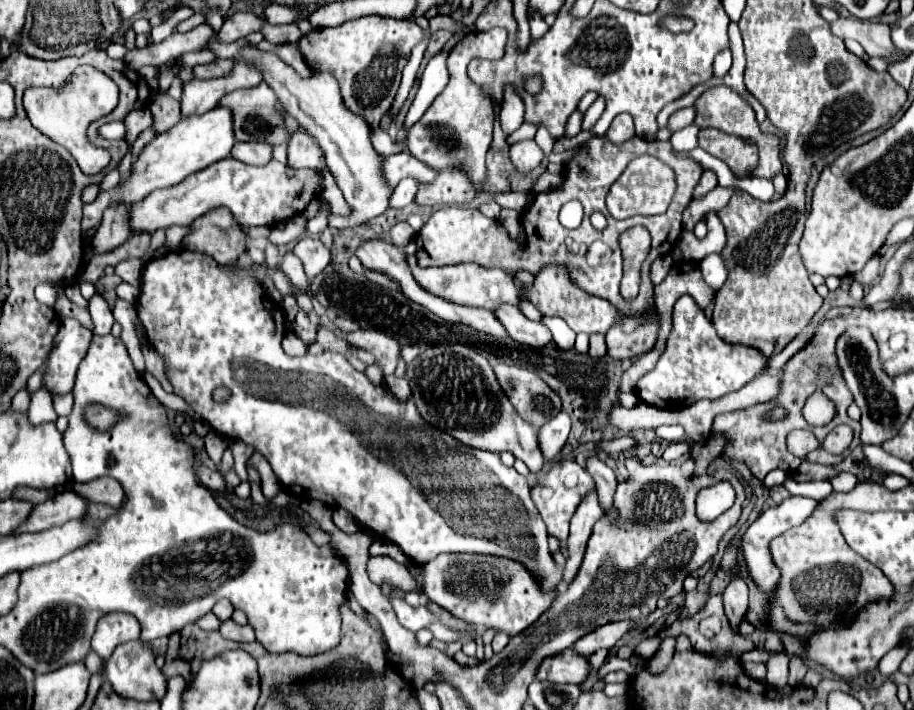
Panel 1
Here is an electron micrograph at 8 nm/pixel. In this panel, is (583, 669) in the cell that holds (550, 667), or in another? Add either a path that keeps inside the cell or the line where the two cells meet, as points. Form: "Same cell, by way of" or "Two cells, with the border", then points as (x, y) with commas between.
Same cell, by way of (567, 668)

